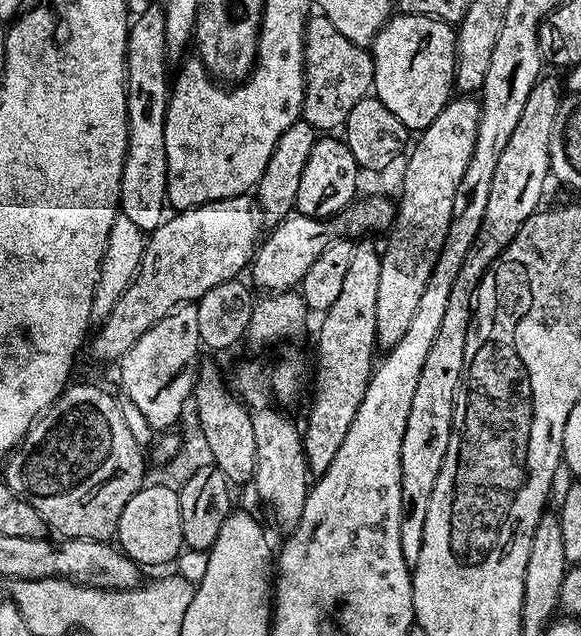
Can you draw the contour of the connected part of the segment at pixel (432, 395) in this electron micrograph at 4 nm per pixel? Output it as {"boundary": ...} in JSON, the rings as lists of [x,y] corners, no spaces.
{"boundary":[[[549,74],[542,75],[538,80],[537,85],[531,90],[530,96],[527,98],[526,104],[523,106],[523,114],[519,117],[519,123],[515,125],[515,131],[511,133],[511,139],[507,142],[507,147],[503,149],[503,154],[499,158],[499,162],[495,165],[495,178],[491,178],[491,194],[487,198],[487,211],[483,213],[483,222],[479,225],[479,234],[475,234],[475,242],[471,242],[471,250],[467,250],[467,258],[463,258],[463,267],[459,269],[459,274],[455,277],[451,294],[447,301],[447,310],[443,313],[443,322],[439,325],[439,330],[435,333],[435,340],[431,342],[431,351],[427,353],[427,359],[424,362],[423,370],[419,373],[419,382],[415,386],[415,398],[411,402],[411,414],[407,417],[407,430],[403,434],[403,450],[401,451],[401,521],[399,522],[399,546],[403,546],[403,558],[409,565],[415,565],[419,562],[419,550],[423,550],[423,522],[427,522],[427,509],[431,506],[431,494],[435,491],[435,478],[439,478],[439,470],[443,470],[443,458],[447,458],[447,442],[451,442],[451,430],[453,429],[453,401],[457,398],[457,387],[461,381],[463,374],[463,358],[467,350],[467,342],[473,317],[475,315],[475,301],[477,299],[477,291],[481,285],[481,280],[487,274],[487,270],[497,261],[499,254],[503,254],[503,250],[508,244],[513,241],[515,234],[519,234],[519,230],[523,226],[523,222],[527,222],[527,218],[531,218],[534,212],[542,207],[541,195],[545,192],[545,183],[550,183],[551,173],[549,171],[549,151],[551,150],[551,126],[555,126],[555,114],[559,110],[563,99],[563,84],[560,79]]]}

